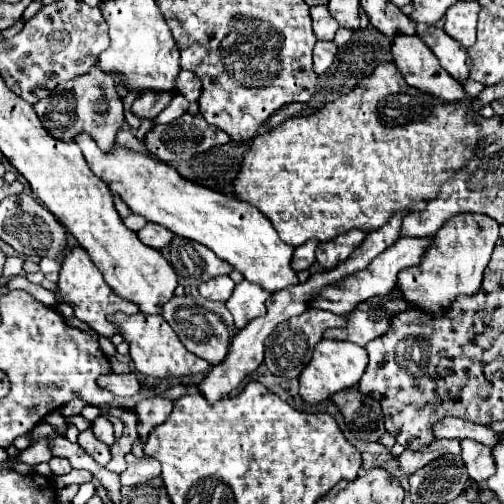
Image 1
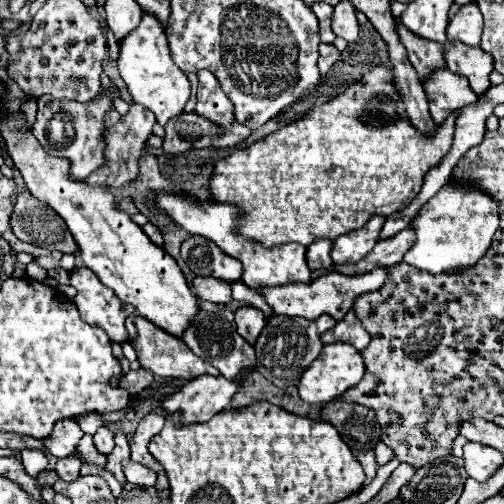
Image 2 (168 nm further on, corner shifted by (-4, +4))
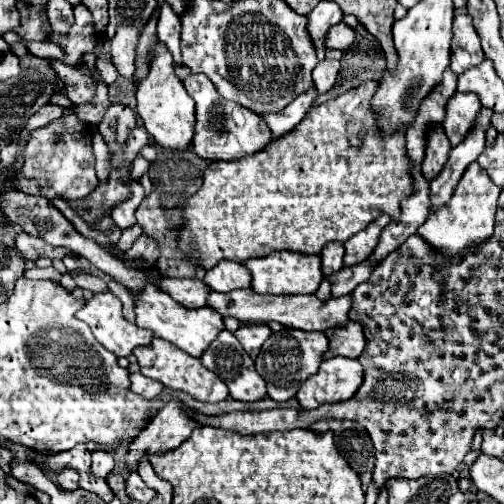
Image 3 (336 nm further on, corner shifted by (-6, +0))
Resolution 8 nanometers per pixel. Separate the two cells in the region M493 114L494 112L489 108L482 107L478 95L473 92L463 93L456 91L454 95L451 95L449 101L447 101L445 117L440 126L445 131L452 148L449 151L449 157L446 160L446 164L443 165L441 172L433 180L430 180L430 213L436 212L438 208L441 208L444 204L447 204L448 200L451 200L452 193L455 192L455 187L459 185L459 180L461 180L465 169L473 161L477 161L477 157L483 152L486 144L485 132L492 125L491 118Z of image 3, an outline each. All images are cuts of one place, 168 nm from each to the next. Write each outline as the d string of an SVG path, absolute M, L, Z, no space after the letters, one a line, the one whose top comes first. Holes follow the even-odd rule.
M456 91L451 95L446 104L443 123L440 124L451 147L455 147L466 136L481 109L479 97L473 92Z
M482 107L479 115L475 117L473 127L462 138L461 142L449 151L449 157L441 172L433 180L430 180L430 213L436 212L438 208L451 200L452 193L455 192L455 187L459 185L459 180L461 180L465 169L473 161L477 161L477 157L483 152L486 144L485 132L492 125L493 114L494 112L489 108Z

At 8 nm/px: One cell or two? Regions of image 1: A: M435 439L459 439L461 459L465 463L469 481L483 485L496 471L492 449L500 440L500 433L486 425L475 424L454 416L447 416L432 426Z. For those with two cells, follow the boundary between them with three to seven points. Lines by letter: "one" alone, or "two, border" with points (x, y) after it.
A: two, border (460, 440), (470, 438), (480, 441), (491, 449)

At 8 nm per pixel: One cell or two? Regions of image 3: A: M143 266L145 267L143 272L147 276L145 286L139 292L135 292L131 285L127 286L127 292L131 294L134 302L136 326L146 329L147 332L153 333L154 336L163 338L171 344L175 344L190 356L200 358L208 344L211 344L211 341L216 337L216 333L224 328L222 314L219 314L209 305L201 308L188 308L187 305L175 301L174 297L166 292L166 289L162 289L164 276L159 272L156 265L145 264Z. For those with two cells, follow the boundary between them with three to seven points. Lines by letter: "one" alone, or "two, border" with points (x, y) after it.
A: one

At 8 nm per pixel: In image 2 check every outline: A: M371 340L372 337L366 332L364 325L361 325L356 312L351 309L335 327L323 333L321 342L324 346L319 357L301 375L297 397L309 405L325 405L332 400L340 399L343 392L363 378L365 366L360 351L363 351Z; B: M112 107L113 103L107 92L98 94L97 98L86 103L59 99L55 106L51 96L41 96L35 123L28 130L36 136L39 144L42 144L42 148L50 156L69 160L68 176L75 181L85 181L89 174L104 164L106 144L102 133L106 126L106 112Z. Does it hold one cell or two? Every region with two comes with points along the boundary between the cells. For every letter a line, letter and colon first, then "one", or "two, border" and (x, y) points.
A: two, border (324, 345), (334, 341), (344, 341), (360, 350)
B: one

